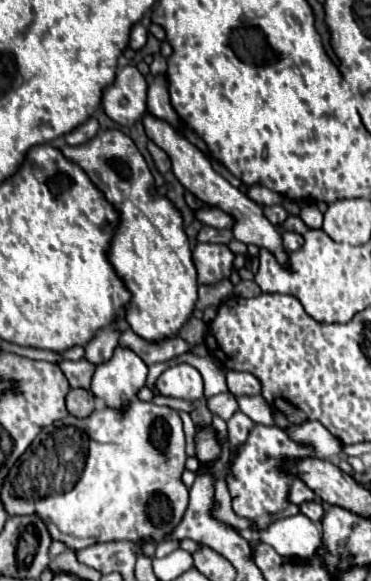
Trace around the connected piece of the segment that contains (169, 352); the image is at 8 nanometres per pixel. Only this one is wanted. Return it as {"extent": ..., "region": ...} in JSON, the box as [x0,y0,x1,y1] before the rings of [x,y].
{"extent":[118,328,192,366],"region":[[[130,328],[124,330],[118,344],[122,348],[132,348],[132,352],[136,352],[148,366],[152,366],[156,362],[168,362],[168,360],[172,360],[172,358],[176,358],[176,356],[180,356],[192,348],[180,336],[162,340],[160,344],[150,344],[144,338],[140,338],[138,334],[134,334]]]}

